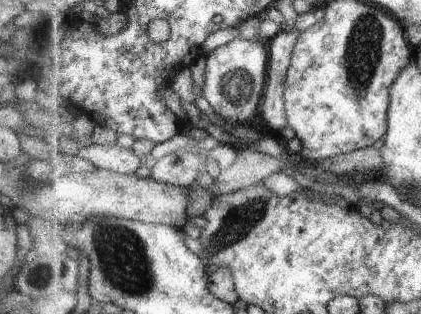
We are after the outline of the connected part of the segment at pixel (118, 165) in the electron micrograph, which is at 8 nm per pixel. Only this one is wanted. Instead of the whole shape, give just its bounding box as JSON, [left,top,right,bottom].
[80,143,142,174]

